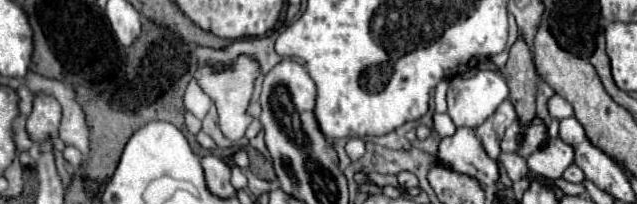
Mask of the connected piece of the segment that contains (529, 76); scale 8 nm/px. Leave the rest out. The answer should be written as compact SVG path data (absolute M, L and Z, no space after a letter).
M517 40L511 46L509 60L503 68L499 68L501 76L509 86L509 100L515 104L517 120L527 126L535 118L535 92L537 92L537 72L533 66L533 56L529 46L523 40Z

